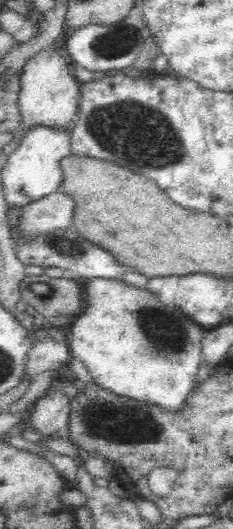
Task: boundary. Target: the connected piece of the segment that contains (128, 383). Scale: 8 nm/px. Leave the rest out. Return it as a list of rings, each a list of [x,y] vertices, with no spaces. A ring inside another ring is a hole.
[[[81,279],[85,305],[78,318],[65,330],[72,357],[80,359],[93,382],[118,396],[158,405],[176,412],[196,382],[196,373],[204,362],[202,336],[206,329],[186,316],[176,304],[163,304],[158,296],[144,287],[134,287],[122,280]]]

